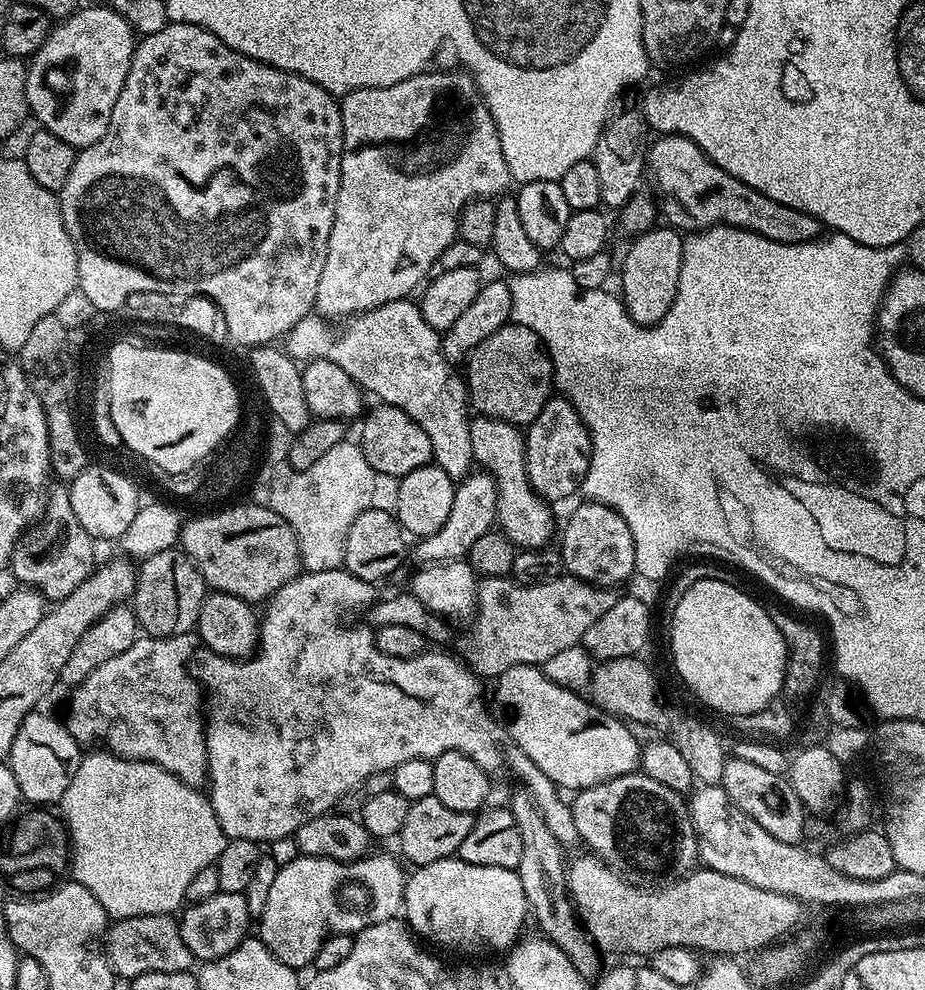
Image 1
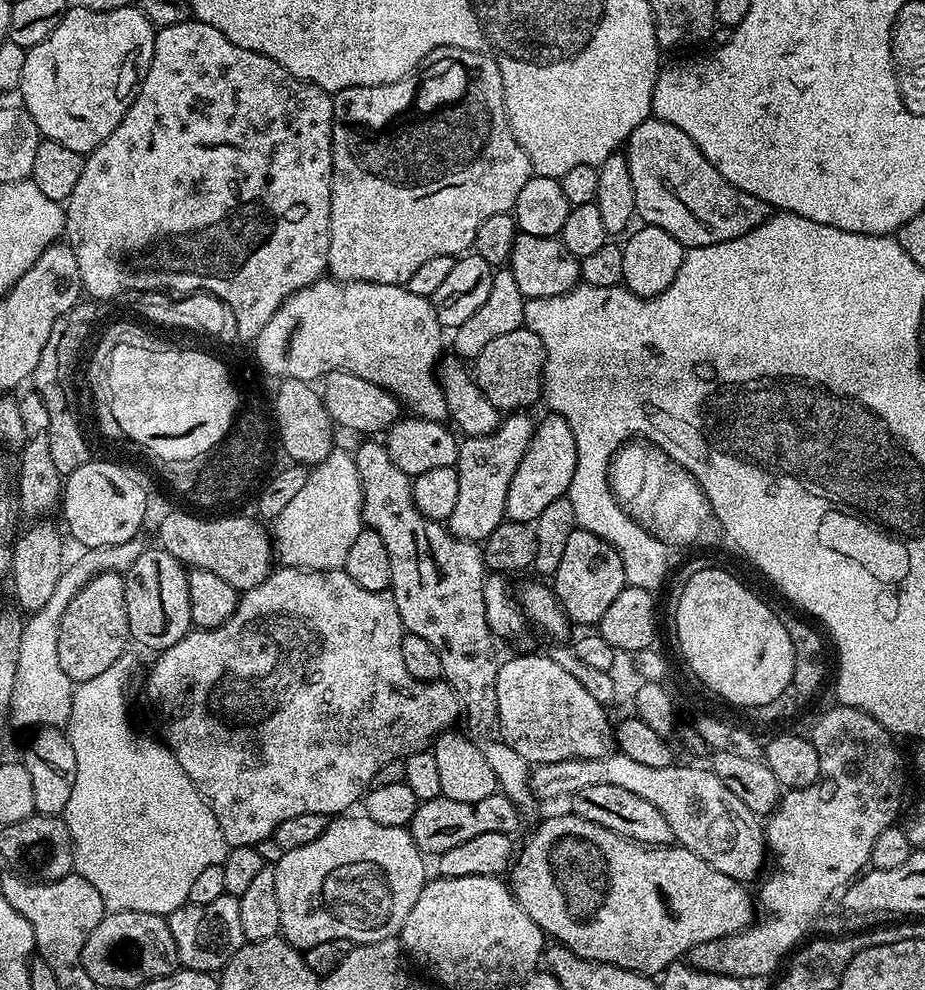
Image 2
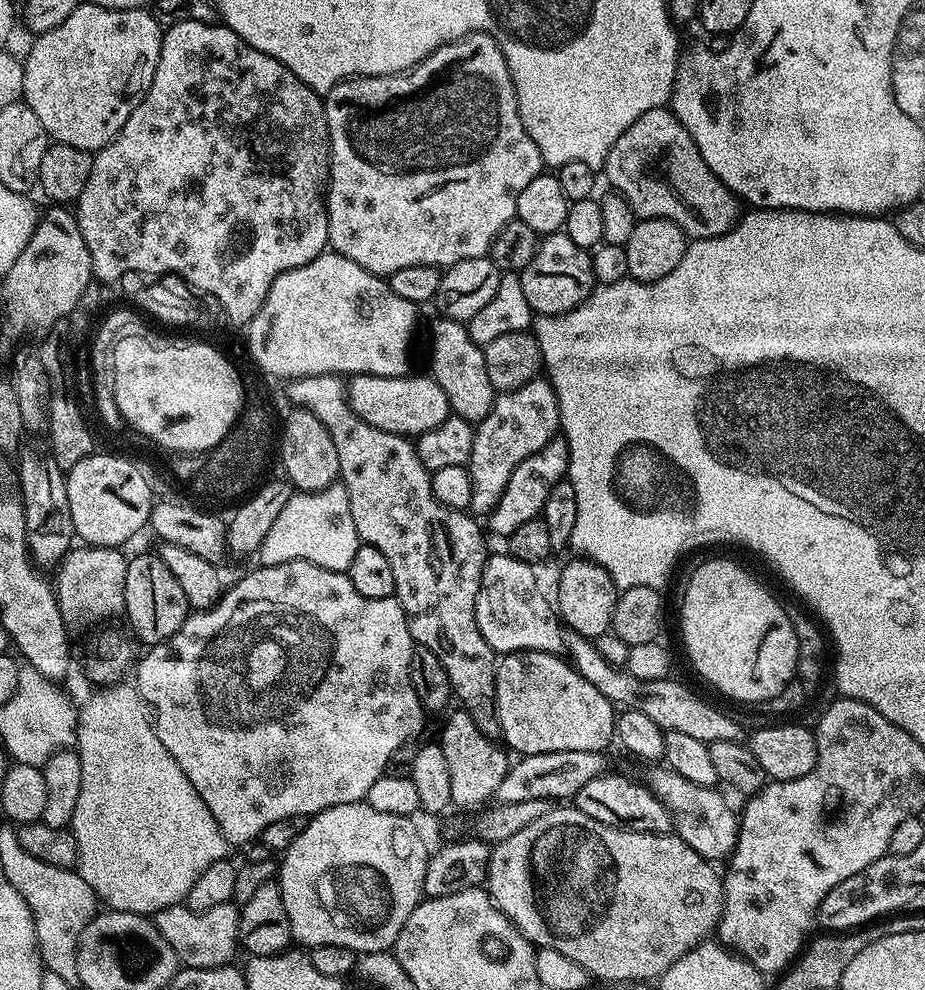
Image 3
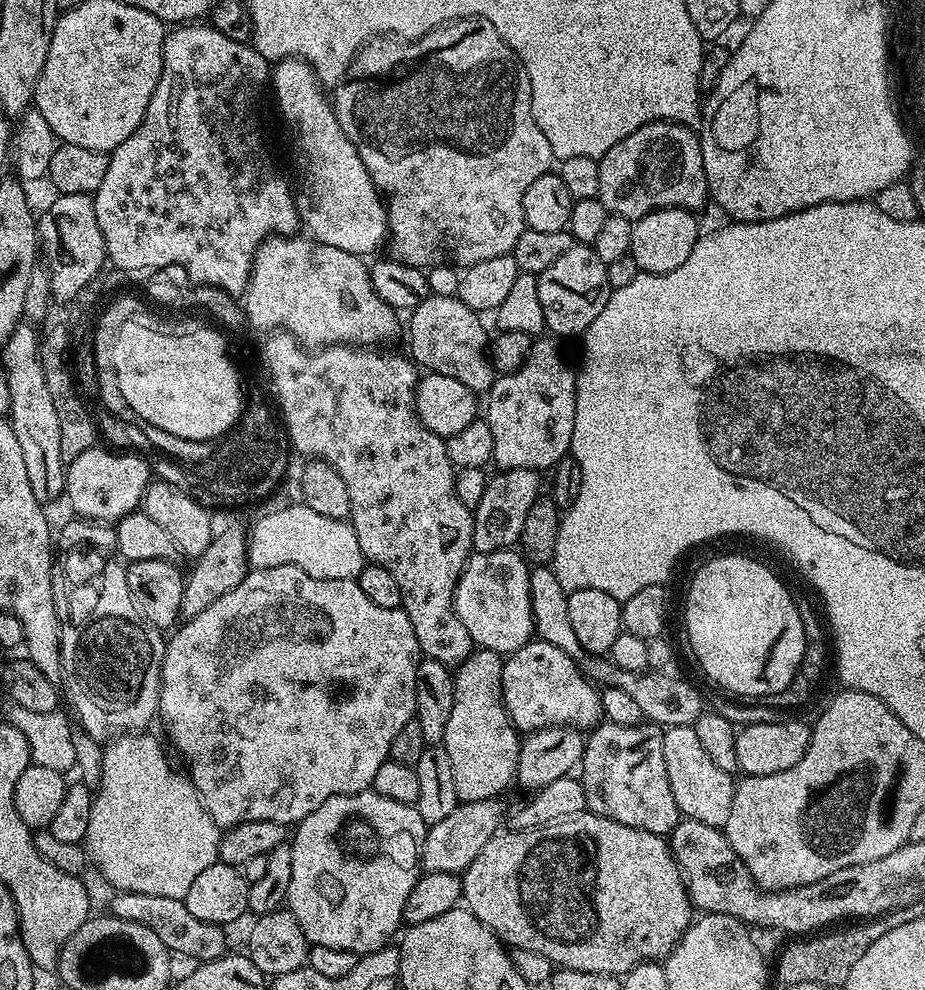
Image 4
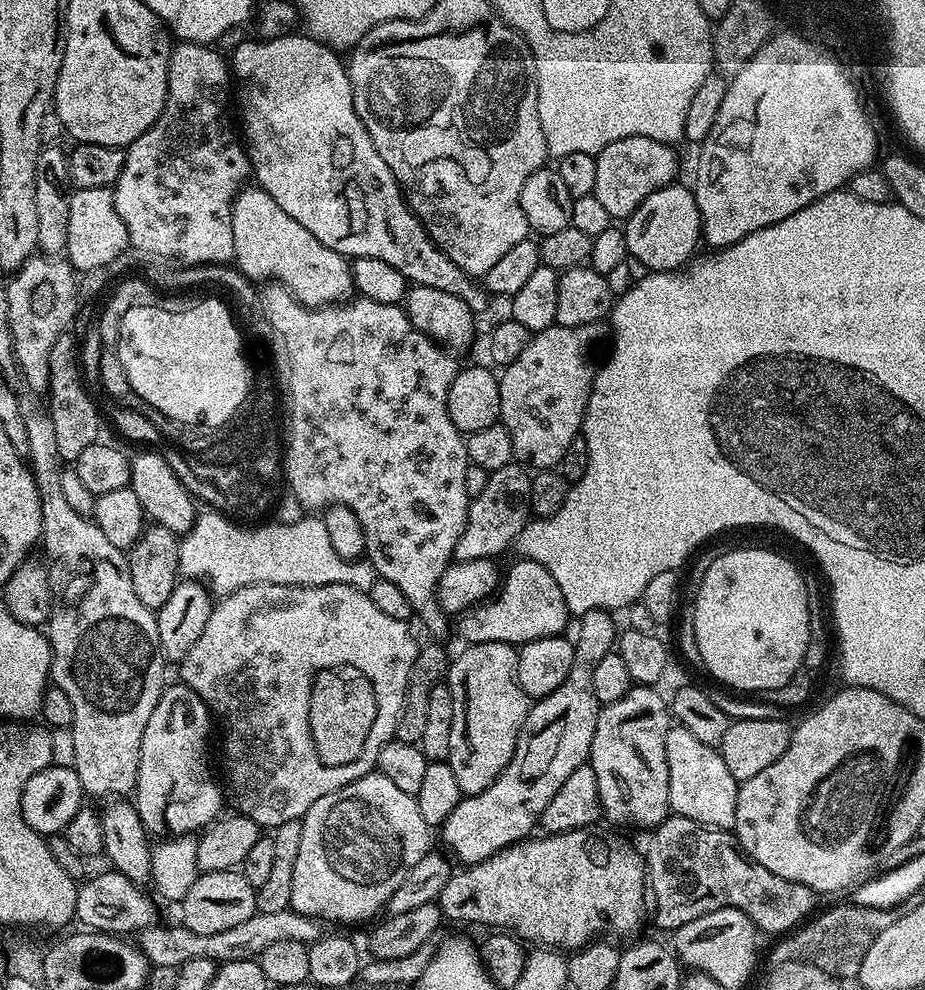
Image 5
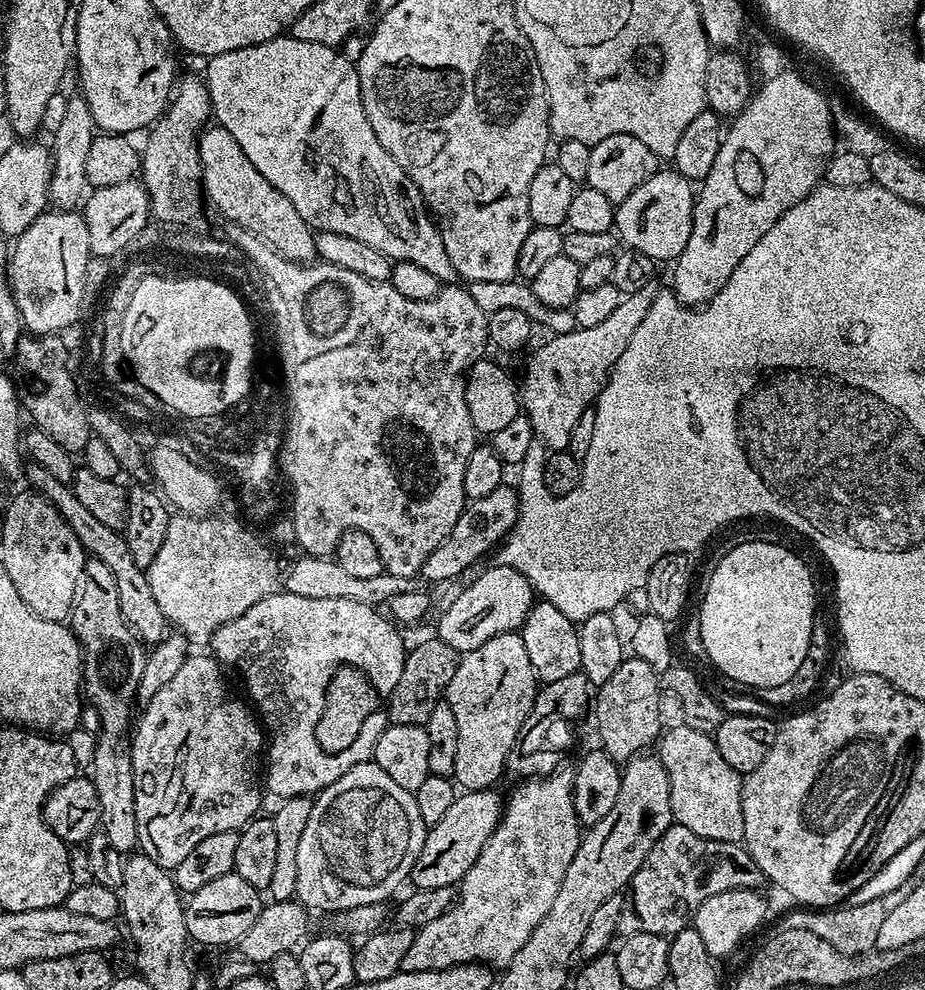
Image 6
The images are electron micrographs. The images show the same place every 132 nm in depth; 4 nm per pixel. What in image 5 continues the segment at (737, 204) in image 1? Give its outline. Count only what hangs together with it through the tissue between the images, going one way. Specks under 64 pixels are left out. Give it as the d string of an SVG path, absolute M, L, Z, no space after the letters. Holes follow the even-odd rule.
M641 136L618 138L618 142L610 142L610 146L603 148L596 156L598 171L592 195L602 202L606 214L610 214L613 221L627 221L637 206L654 194L654 190L662 190L662 186L677 179L680 160L676 157L676 151L673 145Z

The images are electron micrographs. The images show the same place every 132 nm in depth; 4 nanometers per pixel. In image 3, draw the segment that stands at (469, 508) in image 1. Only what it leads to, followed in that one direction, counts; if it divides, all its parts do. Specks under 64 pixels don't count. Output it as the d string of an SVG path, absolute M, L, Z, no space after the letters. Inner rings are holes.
M537 378L526 382L526 386L518 390L499 393L490 414L486 414L486 418L475 425L475 429L474 450L466 465L474 486L471 511L487 514L502 498L502 490L506 490L510 474L514 474L514 470L518 470L518 466L522 466L530 454L538 454L542 446L557 439L560 411L552 383L547 378Z

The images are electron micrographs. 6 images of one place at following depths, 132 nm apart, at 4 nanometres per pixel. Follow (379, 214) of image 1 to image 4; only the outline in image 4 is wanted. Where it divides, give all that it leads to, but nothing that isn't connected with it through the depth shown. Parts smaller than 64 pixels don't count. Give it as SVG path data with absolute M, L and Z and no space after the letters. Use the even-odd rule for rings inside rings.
M469 18L435 28L433 32L419 36L416 40L372 38L357 52L360 53L357 54L356 61L344 72L348 80L337 86L336 93L333 91L330 99L346 138L358 150L370 178L376 183L376 189L386 197L390 248L392 244L391 259L401 260L403 264L415 268L431 270L445 261L452 266L467 266L482 262L486 258L509 255L526 227L522 198L526 198L526 190L530 190L530 182L534 182L534 178L542 178L542 174L553 171L554 157L550 142L546 142L546 134L542 134L534 118L530 78L522 62L502 38L502 34L498 34L498 30L494 30L488 20Z

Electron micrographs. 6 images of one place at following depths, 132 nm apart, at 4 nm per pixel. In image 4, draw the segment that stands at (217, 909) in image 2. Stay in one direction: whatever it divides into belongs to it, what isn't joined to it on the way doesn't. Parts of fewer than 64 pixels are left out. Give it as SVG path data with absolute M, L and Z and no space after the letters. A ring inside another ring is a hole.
M116 892L113 895L111 915L126 918L126 922L138 922L146 930L154 930L158 938L167 946L169 953L177 957L189 956L192 962L216 960L225 955L228 940L224 937L225 929L214 922L202 922L186 910L183 900L178 898L158 898L158 894L134 894L133 892Z

